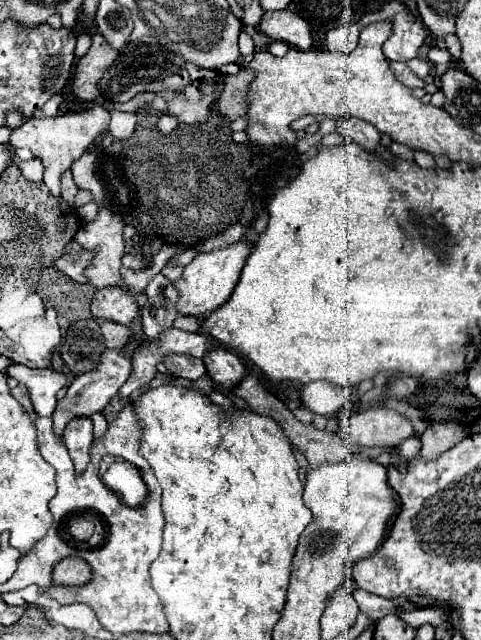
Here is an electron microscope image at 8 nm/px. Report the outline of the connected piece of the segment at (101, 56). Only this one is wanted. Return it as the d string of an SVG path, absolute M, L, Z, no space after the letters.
M100 33L92 35L92 45L88 53L74 65L72 79L68 79L68 87L72 95L80 101L94 101L98 97L98 81L104 71L116 61L118 51L110 49L106 39Z

